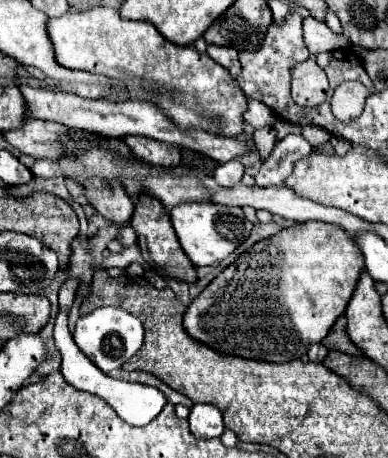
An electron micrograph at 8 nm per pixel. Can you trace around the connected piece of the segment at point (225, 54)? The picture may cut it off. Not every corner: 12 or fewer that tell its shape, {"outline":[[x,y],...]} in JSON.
{"outline":[[208,45],[206,53],[226,67],[232,77],[240,73],[234,47]]}

